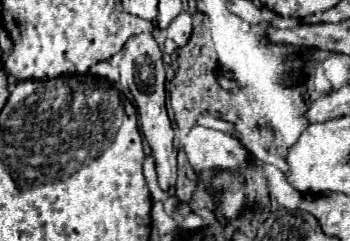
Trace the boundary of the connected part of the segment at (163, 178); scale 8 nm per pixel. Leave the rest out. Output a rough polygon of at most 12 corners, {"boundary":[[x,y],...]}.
{"boundary":[[150,33],[122,49],[120,85],[134,95],[158,187],[177,179],[162,49]]}

